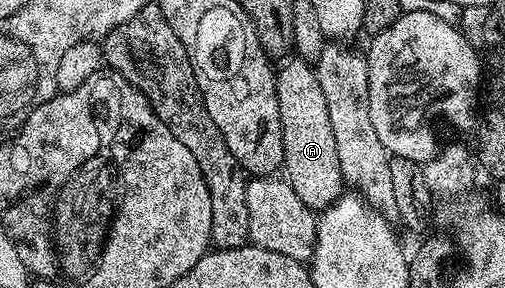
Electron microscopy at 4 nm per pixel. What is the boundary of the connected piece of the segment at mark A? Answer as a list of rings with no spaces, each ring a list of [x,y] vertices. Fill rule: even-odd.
[[[285,59],[280,62],[275,73],[277,82],[277,98],[279,99],[279,123],[283,131],[283,166],[284,176],[290,187],[303,199],[303,203],[314,211],[323,211],[341,198],[346,188],[345,176],[339,167],[339,151],[335,151],[335,134],[331,132],[331,118],[327,111],[327,99],[323,95],[323,87],[319,87],[316,68],[310,62],[300,59]]]

